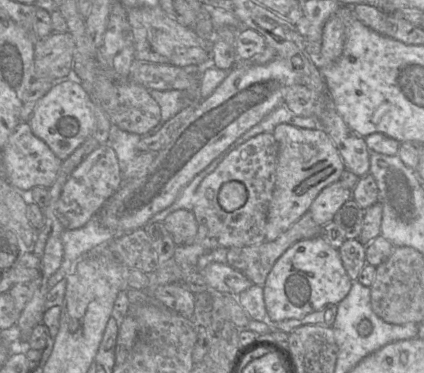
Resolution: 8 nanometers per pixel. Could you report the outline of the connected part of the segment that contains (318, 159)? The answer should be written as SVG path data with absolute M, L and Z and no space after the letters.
M279 124L273 130L278 144L276 178L269 203L265 226L265 241L276 240L305 214L324 188L338 181L345 170L344 163L326 131L322 128L303 129Z

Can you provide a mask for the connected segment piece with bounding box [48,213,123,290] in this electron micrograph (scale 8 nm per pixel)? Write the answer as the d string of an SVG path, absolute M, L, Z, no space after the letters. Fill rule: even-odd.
M98 213L94 215L84 226L67 230L64 229L61 235L61 240L63 244L63 259L60 267L48 280L48 290L53 288L60 280L66 279L66 277L72 272L73 267L78 262L78 260L83 257L87 252L89 252L94 247L109 242L112 238L117 236L119 233L115 232L101 225Z

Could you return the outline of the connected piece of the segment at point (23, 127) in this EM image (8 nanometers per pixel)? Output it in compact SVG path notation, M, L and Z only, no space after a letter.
M20 122L15 127L1 153L6 180L22 192L30 192L37 186L47 189L51 187L62 163L48 145L32 133L28 122Z

